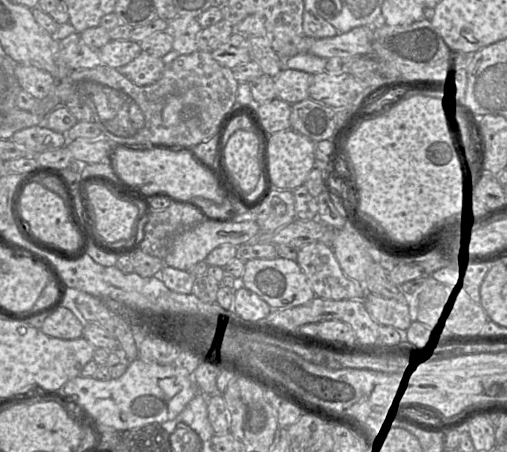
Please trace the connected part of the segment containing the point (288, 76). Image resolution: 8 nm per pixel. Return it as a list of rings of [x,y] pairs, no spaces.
[[[283,68],[274,78],[276,97],[291,105],[309,98],[311,76],[300,70]]]

